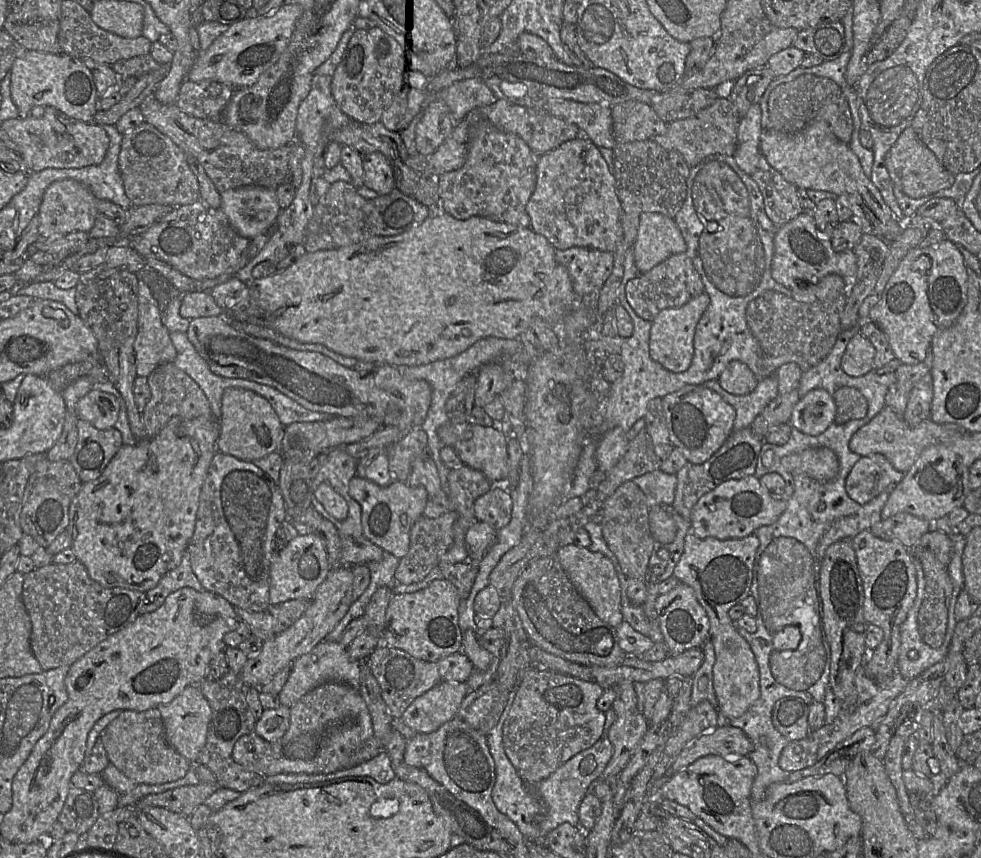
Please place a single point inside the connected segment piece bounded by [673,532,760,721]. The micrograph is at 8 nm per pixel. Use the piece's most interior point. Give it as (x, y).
(719, 571)

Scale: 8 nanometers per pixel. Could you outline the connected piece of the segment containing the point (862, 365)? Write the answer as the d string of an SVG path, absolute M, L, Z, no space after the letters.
M858 332L846 346L841 359L841 367L850 376L863 376L875 369L873 365L874 356L873 344L861 332Z

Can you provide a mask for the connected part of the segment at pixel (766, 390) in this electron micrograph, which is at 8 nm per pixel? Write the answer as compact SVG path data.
M776 375L761 379L756 388L747 395L734 395L725 391L717 380L708 380L702 384L718 393L736 412L734 430L750 427L762 410L778 396Z

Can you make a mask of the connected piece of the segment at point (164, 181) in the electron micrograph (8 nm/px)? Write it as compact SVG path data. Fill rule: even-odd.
M143 122L123 134L118 167L125 195L132 206L164 204L177 207L199 200L198 185L187 166L185 153L151 124Z

